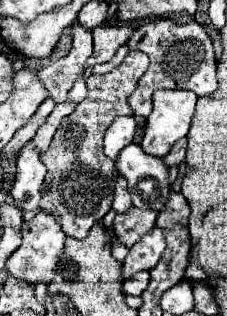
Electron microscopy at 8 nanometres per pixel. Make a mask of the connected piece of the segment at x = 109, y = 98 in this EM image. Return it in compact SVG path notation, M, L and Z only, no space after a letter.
M129 51L127 57L123 59L123 63L119 67L115 67L111 73L107 73L107 75L89 75L87 77L87 97L75 107L75 111L71 115L61 119L49 149L45 153L41 153L41 161L47 167L47 175L45 175L45 181L41 185L39 209L49 211L49 215L53 215L61 223L63 233L67 237L85 239L89 235L91 227L95 223L99 223L105 217L105 213L109 213L109 209L111 209L113 187L115 187L113 183L117 181L119 173L115 169L115 163L103 153L103 135L105 135L105 129L111 125L111 121L117 115L133 115L133 111L127 103L127 97L133 93L133 89L137 87L137 81L147 71L147 67L149 67L149 57L145 53Z

